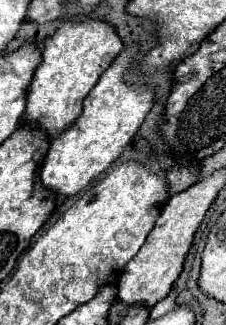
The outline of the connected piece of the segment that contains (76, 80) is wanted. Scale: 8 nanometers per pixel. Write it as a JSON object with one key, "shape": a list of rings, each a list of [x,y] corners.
{"shape":[[[77,18],[63,22],[57,32],[45,40],[43,62],[35,70],[33,82],[29,86],[23,118],[41,126],[51,136],[71,126],[83,110],[85,96],[121,50],[123,42],[117,34],[117,28],[107,20]]]}

